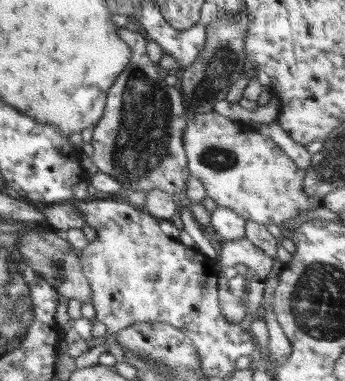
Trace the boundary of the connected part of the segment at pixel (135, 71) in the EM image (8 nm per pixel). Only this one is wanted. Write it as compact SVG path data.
M123 27L118 29L118 34L130 45L131 59L108 91L105 113L101 121L94 125L90 141L94 149L92 161L99 172L126 184L125 191L112 193L114 199L125 200L133 191L147 192L152 189L184 193L190 168L183 147L188 123L181 91L177 86L168 86L159 76L158 64L149 58L145 48L148 39L142 32L129 31Z

